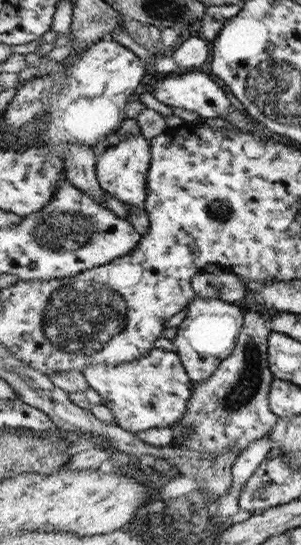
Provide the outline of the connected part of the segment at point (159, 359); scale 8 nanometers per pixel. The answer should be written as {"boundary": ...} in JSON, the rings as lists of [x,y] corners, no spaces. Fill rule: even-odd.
{"boundary":[[[154,348],[148,354],[137,358],[136,361],[122,362],[121,364],[94,364],[86,365],[80,369],[89,386],[101,397],[101,404],[107,406],[115,416],[120,428],[127,431],[140,432],[149,428],[172,427],[178,422],[188,410],[190,398],[194,393],[195,384],[185,370],[180,355],[176,351]]]}

